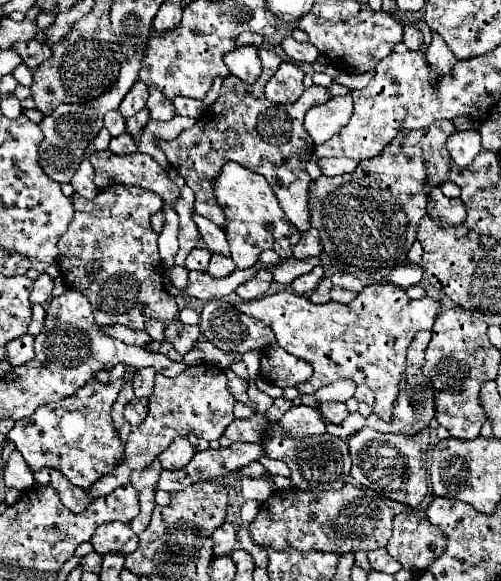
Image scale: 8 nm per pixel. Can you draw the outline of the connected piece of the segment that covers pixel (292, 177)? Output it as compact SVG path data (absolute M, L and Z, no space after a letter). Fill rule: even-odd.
M261 49L261 63L263 63L263 75L255 83L249 85L237 77L225 79L221 97L209 109L205 109L205 115L197 119L193 129L181 133L173 141L157 141L157 145L167 155L169 165L177 169L177 173L193 189L195 213L207 217L219 227L225 227L225 215L213 197L211 185L213 179L219 175L221 167L227 161L235 161L249 171L261 173L275 191L287 219L299 231L307 231L311 227L309 207L307 207L307 191L311 177L305 171L305 163L309 159L309 151L313 153L313 141L309 139L303 127L303 117L307 109L311 109L313 105L329 101L329 95L325 87L313 85L293 105L273 103L265 97L265 83L275 75L282 59L271 51Z

